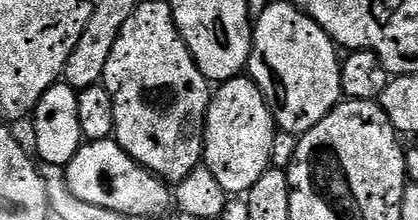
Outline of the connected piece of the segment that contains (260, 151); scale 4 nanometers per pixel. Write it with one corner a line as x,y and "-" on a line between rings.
248,75
224,81
218,88
221,89
212,93
209,113
205,116
203,164
211,170
211,174
215,174
226,194
248,194
251,186
263,178
273,163
271,146
279,129
273,122
273,115
259,86

